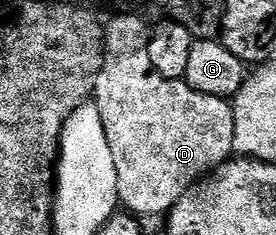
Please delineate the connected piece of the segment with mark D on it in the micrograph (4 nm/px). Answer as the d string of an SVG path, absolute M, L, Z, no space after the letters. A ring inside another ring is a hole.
M117 16L110 24L108 21L105 28L105 61L92 94L115 158L118 201L138 218L164 217L177 205L179 198L183 198L186 190L234 155L232 103L199 94L184 79L168 80L153 71L149 53L150 35L150 25L145 25L137 16Z

